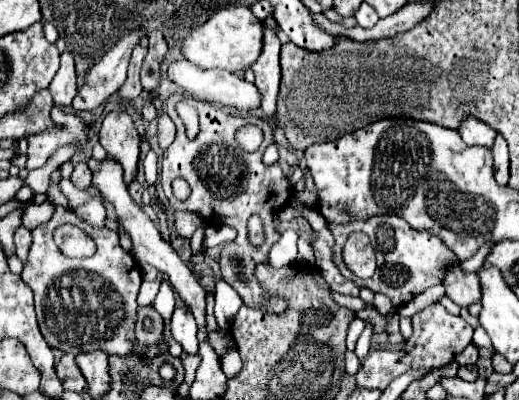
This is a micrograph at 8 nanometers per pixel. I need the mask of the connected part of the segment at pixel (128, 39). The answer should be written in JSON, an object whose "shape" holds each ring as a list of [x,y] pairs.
{"shape":[[[127,31],[103,57],[93,69],[87,73],[85,85],[77,91],[73,99],[73,107],[77,111],[93,111],[97,109],[109,95],[113,95],[127,77],[127,65],[133,47],[145,33],[141,31]]]}

